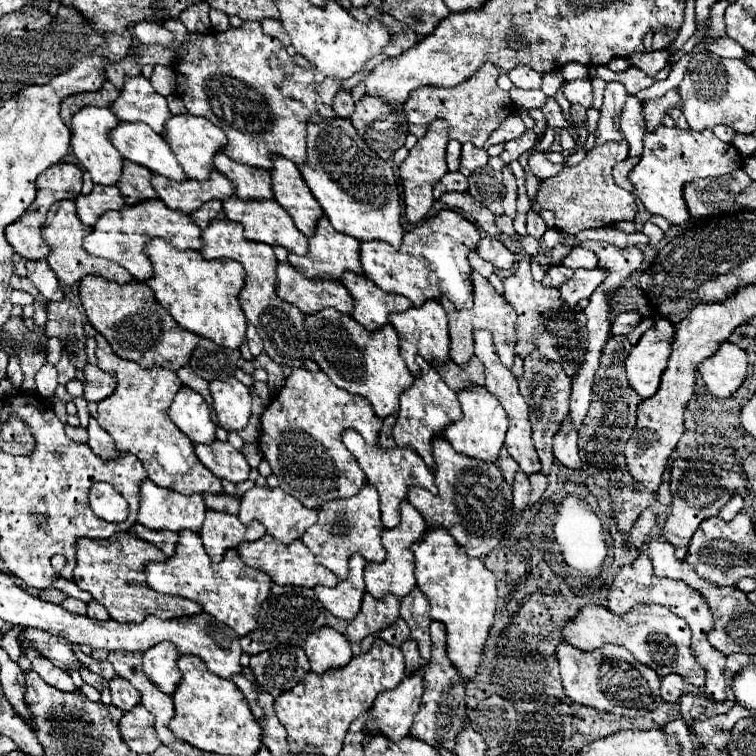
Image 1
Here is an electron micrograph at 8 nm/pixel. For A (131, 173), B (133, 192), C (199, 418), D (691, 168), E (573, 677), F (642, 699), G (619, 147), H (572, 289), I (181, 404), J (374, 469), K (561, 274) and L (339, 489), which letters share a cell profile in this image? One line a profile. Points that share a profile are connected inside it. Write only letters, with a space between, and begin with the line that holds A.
A B
C I
D
E F
G
H
J
K
L

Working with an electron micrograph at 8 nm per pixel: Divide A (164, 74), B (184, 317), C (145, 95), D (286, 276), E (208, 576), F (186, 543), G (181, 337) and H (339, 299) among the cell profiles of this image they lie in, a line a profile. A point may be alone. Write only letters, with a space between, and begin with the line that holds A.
A
B
C
D H
E F
G

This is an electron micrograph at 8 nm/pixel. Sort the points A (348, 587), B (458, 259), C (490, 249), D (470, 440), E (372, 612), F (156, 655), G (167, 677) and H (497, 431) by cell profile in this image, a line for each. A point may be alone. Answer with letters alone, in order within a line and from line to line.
A
B
C
D H
E
F G

